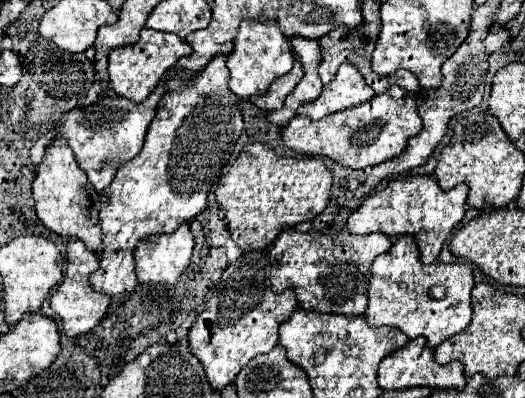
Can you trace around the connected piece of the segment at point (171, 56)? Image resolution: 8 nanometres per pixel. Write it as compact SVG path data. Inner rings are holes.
M143 28L137 44L113 48L109 52L109 68L107 68L109 84L119 96L125 96L135 102L145 100L153 92L153 88L157 86L161 76L169 68L173 68L179 58L189 56L189 52L191 52L191 46L187 42L183 42L177 34L167 34L167 32Z

